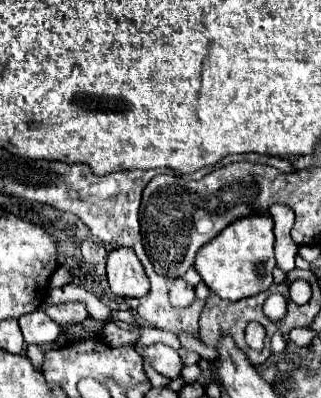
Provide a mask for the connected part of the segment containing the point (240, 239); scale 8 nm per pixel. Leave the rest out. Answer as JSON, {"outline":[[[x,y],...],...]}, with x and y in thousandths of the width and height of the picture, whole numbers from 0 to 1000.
{"outline":[[[779,540],[735,550],[648,606],[648,616],[611,641],[604,666],[648,726],[710,756],[748,756],[829,731],[847,716],[847,681],[860,671],[847,575],[854,555],[841,540]]]}

